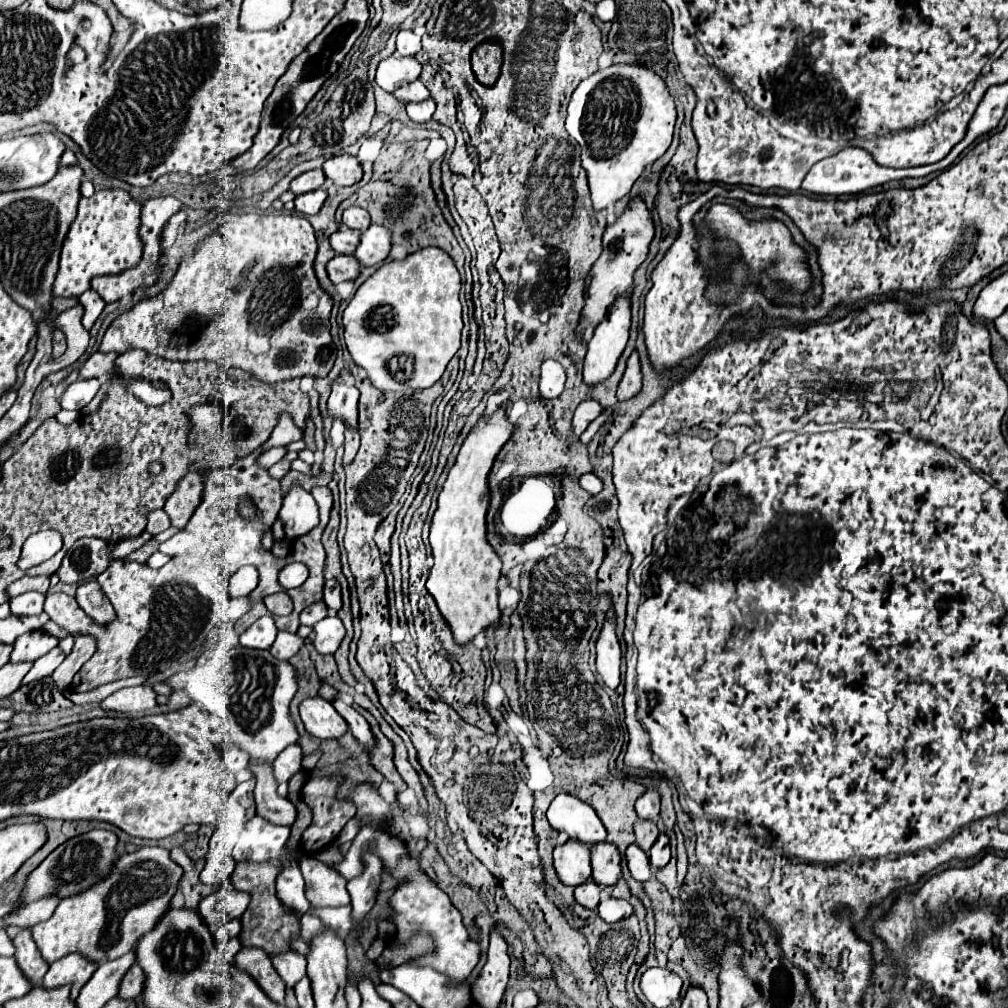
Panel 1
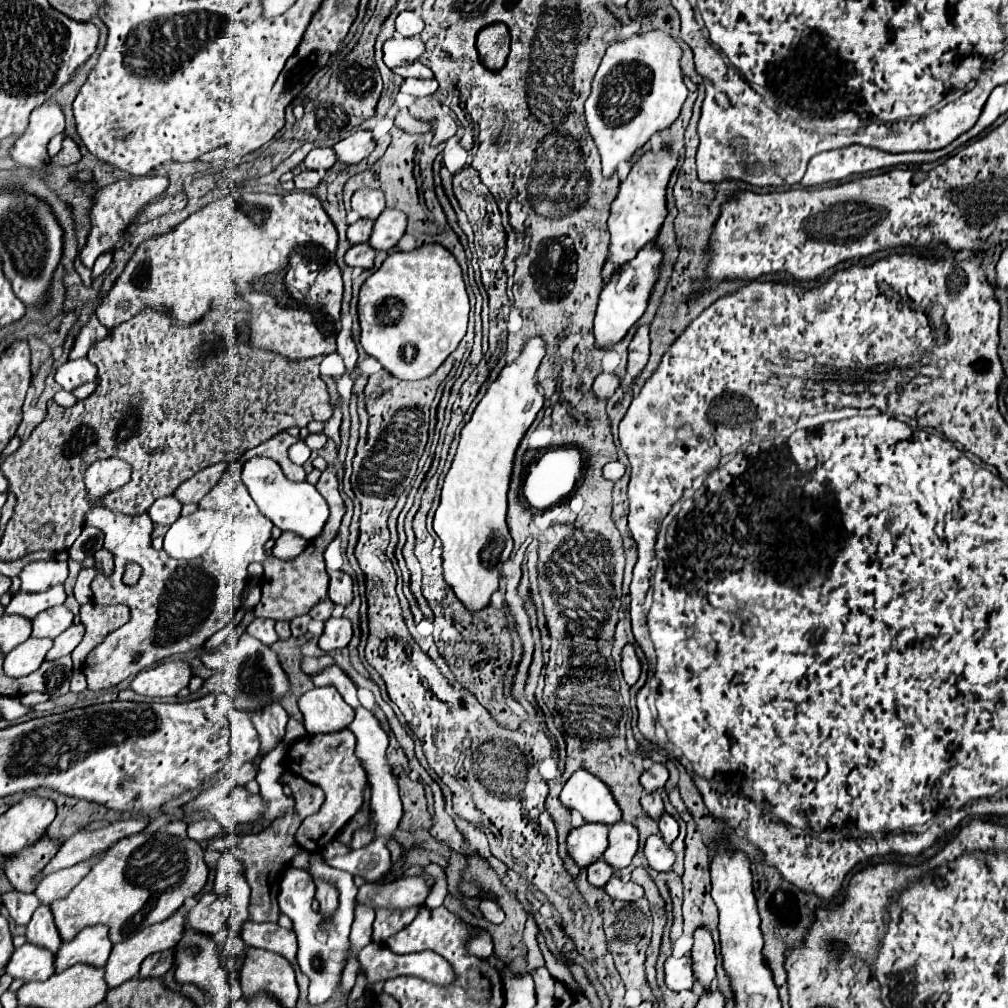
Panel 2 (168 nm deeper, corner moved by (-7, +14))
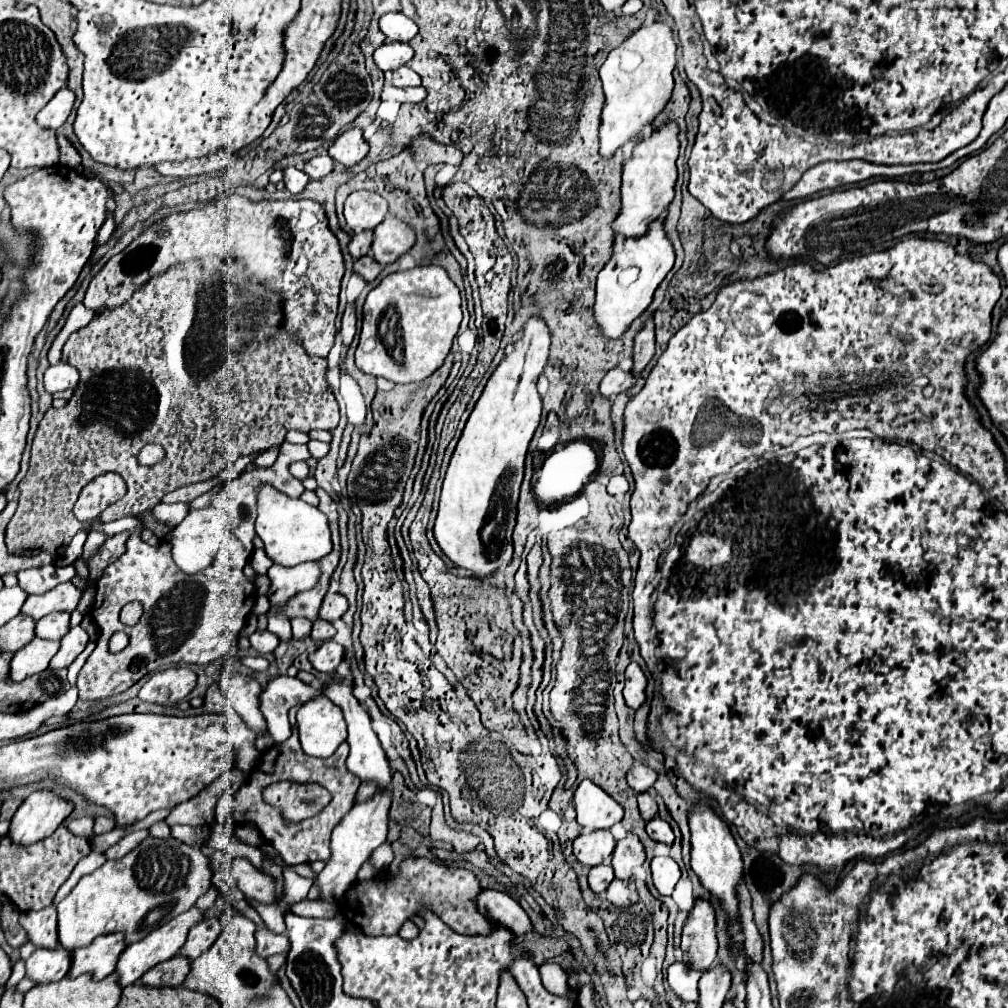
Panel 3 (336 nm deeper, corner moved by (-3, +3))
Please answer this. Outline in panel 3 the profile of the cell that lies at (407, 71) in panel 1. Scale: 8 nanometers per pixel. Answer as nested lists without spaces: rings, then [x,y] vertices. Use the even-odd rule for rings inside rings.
[[[382,43],[376,51],[374,51],[374,61],[378,65],[378,69],[388,71],[388,69],[398,69],[402,65],[406,65],[412,59],[414,51],[408,43]]]

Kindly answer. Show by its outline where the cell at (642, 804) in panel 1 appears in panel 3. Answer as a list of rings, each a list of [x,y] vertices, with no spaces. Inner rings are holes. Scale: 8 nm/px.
[[[634,763],[632,769],[626,773],[626,781],[628,781],[628,785],[630,785],[636,793],[648,791],[648,789],[654,785],[656,777],[658,777],[656,771],[650,769],[650,767],[644,765],[644,763]]]

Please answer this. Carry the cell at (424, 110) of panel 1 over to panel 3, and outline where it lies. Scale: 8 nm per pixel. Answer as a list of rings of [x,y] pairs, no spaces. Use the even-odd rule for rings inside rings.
[[[384,85],[384,89],[382,89],[382,101],[394,99],[398,103],[420,103],[420,101],[424,101],[424,97],[426,97],[424,87],[392,87],[392,85]]]

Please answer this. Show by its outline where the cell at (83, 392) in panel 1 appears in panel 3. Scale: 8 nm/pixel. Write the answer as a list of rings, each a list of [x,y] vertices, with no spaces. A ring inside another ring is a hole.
[[[66,363],[50,365],[44,373],[44,389],[48,393],[74,389],[78,385],[78,371]]]

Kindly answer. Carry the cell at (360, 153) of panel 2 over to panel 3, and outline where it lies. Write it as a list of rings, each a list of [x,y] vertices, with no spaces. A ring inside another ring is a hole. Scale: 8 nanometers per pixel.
[[[352,127],[344,133],[340,133],[334,143],[328,149],[330,157],[346,167],[352,167],[354,163],[358,163],[360,159],[366,157],[368,153],[368,143],[362,137],[362,131],[358,127]]]

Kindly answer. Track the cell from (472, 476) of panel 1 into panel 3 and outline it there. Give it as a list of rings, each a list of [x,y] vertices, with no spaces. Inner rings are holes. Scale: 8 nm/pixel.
[[[534,315],[526,321],[522,329],[522,337],[514,341],[514,351],[510,355],[504,355],[500,365],[492,371],[474,411],[470,413],[466,421],[466,427],[450,459],[448,473],[442,485],[434,537],[438,545],[442,547],[442,551],[448,555],[448,559],[454,561],[456,567],[470,569],[480,579],[486,579],[500,565],[506,565],[512,561],[512,551],[514,551],[512,531],[516,525],[516,513],[518,513],[516,505],[518,505],[518,493],[520,493],[520,485],[524,477],[526,451],[540,423],[540,413],[542,413],[542,399],[536,389],[536,383],[546,367],[548,351],[550,351],[550,329],[546,327],[540,315]]]

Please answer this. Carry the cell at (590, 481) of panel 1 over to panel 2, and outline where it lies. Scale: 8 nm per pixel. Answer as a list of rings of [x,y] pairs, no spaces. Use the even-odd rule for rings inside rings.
[[[616,460],[616,462],[608,462],[608,464],[604,466],[602,474],[604,474],[604,478],[606,478],[606,480],[616,482],[616,480],[620,480],[620,478],[622,478],[622,474],[624,474],[624,464],[620,464],[618,460]]]

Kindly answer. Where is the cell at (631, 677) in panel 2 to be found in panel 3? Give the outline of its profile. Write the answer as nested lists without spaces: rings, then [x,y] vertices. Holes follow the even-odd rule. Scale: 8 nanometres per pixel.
[[[630,663],[626,669],[626,685],[624,685],[624,699],[626,705],[638,709],[646,701],[646,685],[648,679],[638,663]]]

